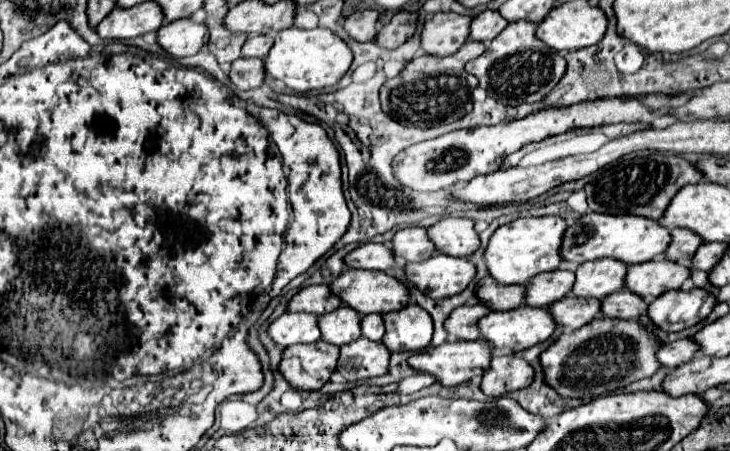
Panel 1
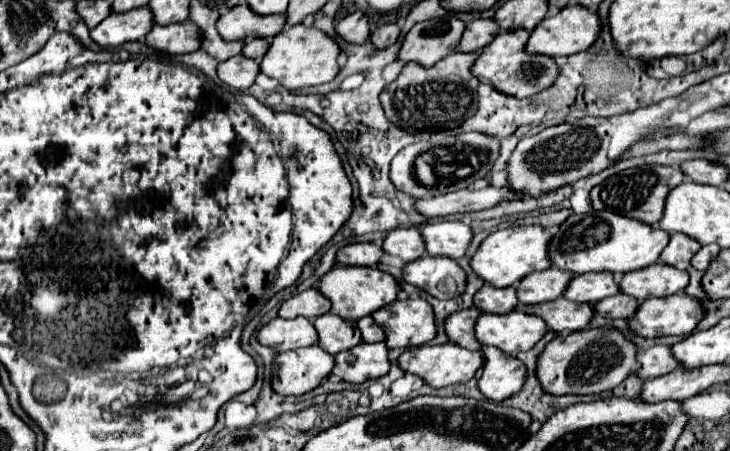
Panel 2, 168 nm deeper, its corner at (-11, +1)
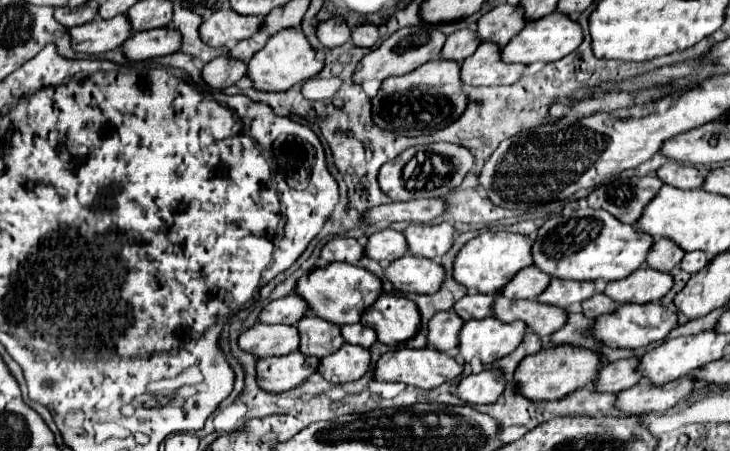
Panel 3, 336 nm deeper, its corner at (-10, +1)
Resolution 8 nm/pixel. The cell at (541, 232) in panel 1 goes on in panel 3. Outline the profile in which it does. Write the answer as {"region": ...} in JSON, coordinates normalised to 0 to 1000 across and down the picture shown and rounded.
{"region":[[[666,512],[649,530],[644,530],[622,570],[619,583],[619,614],[636,632],[644,645],[663,650],[663,654],[677,654],[682,650],[712,596],[729,588],[726,570],[726,548],[729,539],[710,517],[674,517]]]}

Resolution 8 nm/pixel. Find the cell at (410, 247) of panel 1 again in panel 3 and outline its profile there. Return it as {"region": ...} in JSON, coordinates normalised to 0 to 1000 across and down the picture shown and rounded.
{"region":[[[523,508],[504,525],[499,543],[499,565],[512,579],[542,579],[545,570],[556,565],[556,530],[551,517],[540,508]]]}

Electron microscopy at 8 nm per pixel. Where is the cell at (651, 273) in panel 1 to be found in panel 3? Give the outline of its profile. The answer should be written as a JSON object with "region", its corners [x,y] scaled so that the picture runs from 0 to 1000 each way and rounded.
{"region":[[[877,592],[866,610],[833,627],[827,654],[841,663],[847,676],[858,672],[899,672],[904,667],[918,636],[923,632],[921,614],[907,601],[896,601],[890,592]]]}

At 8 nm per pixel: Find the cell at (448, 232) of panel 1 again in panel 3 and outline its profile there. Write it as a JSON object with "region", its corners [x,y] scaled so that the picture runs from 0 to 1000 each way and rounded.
{"region":[[[562,494],[551,521],[559,539],[559,561],[584,574],[603,574],[622,534],[622,503],[616,494]]]}

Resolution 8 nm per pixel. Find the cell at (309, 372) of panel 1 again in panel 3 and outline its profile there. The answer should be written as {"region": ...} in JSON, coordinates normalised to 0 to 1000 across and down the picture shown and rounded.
{"region":[[[411,778],[386,787],[386,792],[364,792],[351,805],[351,845],[356,863],[370,871],[397,867],[405,854],[416,849],[425,827],[436,818],[436,796],[419,792]]]}

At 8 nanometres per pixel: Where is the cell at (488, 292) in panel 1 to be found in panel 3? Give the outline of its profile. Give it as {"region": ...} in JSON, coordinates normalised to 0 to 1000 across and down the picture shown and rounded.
{"region":[[[647,650],[647,654],[638,654],[633,659],[630,667],[622,672],[622,690],[636,707],[636,712],[644,712],[644,707],[663,707],[663,703],[671,703],[671,676],[677,667],[677,654],[660,654],[660,650]]]}

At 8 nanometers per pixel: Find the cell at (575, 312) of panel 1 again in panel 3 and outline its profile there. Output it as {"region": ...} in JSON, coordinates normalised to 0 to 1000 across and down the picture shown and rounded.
{"region":[[[685,650],[677,654],[674,698],[682,703],[685,712],[693,712],[693,716],[718,712],[721,729],[734,738],[740,752],[764,734],[775,712],[775,690],[770,690],[764,681],[742,676],[742,672],[726,667],[726,663],[699,667],[699,663],[688,659]]]}

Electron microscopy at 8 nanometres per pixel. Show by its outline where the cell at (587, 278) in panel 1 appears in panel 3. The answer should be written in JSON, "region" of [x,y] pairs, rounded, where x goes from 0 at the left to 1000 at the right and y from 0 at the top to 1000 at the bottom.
{"region":[[[756,619],[751,641],[737,654],[737,667],[745,676],[759,676],[767,685],[778,685],[784,672],[797,672],[814,654],[814,627],[808,623],[770,623],[770,619]]]}

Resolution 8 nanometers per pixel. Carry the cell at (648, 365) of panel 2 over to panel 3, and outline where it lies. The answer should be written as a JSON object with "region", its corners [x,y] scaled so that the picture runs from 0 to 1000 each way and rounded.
{"region":[[[874,792],[852,796],[852,800],[838,800],[822,814],[819,840],[811,849],[814,867],[819,871],[849,871],[860,858],[868,858],[877,836],[868,823],[874,809]]]}

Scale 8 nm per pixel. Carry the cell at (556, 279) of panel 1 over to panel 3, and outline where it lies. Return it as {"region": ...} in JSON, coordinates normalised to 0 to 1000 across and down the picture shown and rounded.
{"region":[[[732,588],[710,601],[688,641],[688,654],[696,663],[734,663],[753,627],[753,610],[737,601]]]}

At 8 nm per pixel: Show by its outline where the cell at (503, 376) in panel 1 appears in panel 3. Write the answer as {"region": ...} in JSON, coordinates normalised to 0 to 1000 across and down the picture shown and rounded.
{"region":[[[663,818],[636,836],[619,867],[636,894],[644,898],[668,898],[677,894],[690,867],[690,831],[682,818]]]}

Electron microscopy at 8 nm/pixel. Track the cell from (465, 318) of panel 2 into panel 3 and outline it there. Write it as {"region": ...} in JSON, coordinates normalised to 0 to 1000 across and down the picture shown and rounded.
{"region":[[[619,685],[597,694],[586,712],[586,769],[595,769],[608,783],[625,783],[633,716],[636,712]]]}

